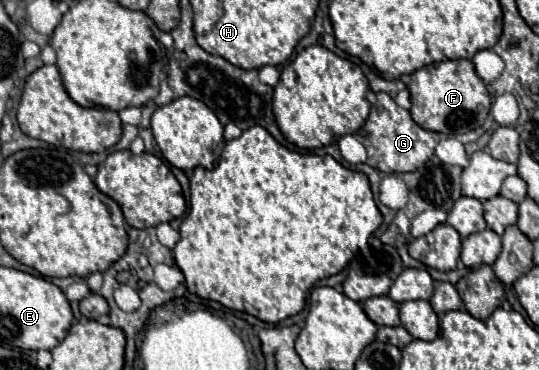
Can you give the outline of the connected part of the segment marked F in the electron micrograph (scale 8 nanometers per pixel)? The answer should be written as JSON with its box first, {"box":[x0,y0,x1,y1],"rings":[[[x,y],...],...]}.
{"box":[411,60,491,136],"rings":[[[443,60],[429,64],[411,74],[411,116],[421,128],[443,132],[449,136],[479,128],[491,108],[491,98],[485,82],[477,76],[471,60]]]}

